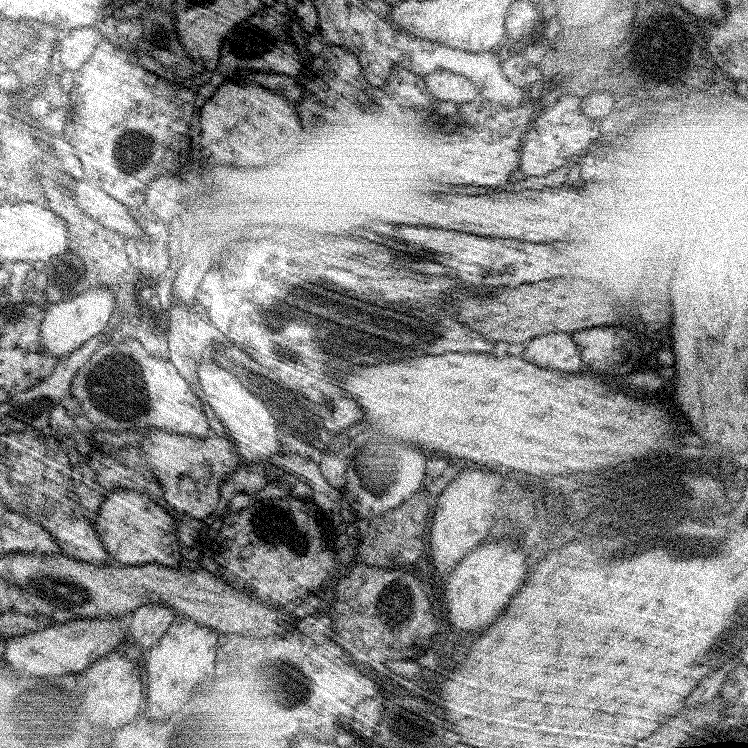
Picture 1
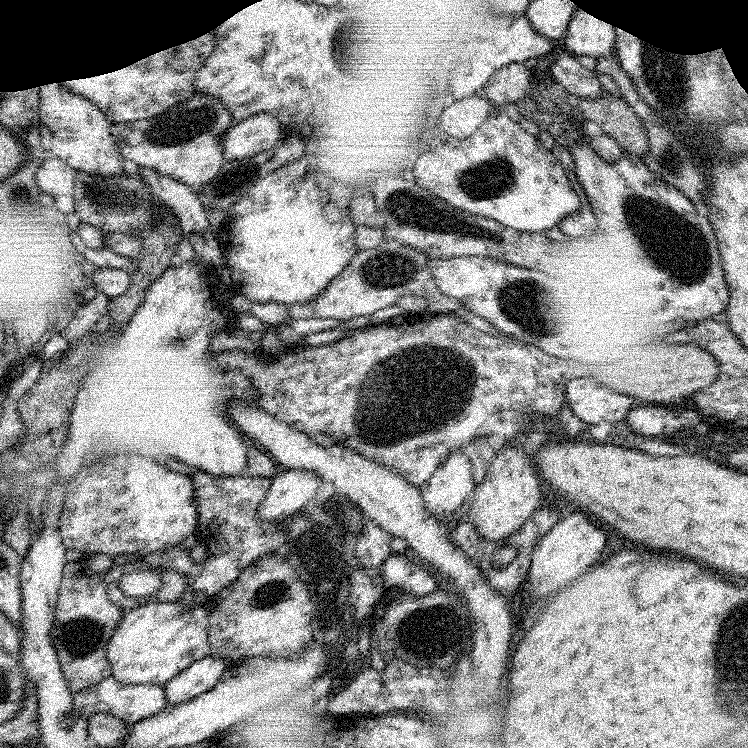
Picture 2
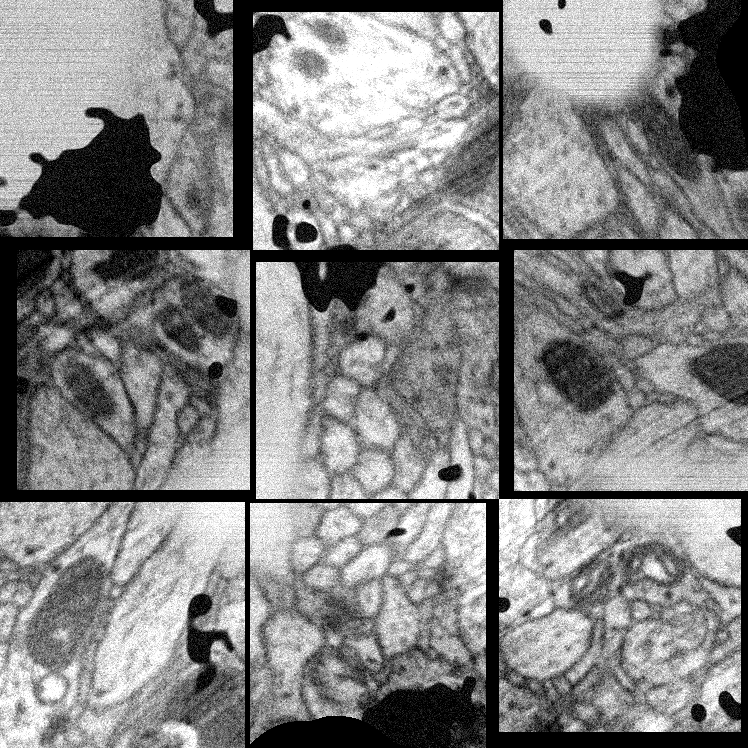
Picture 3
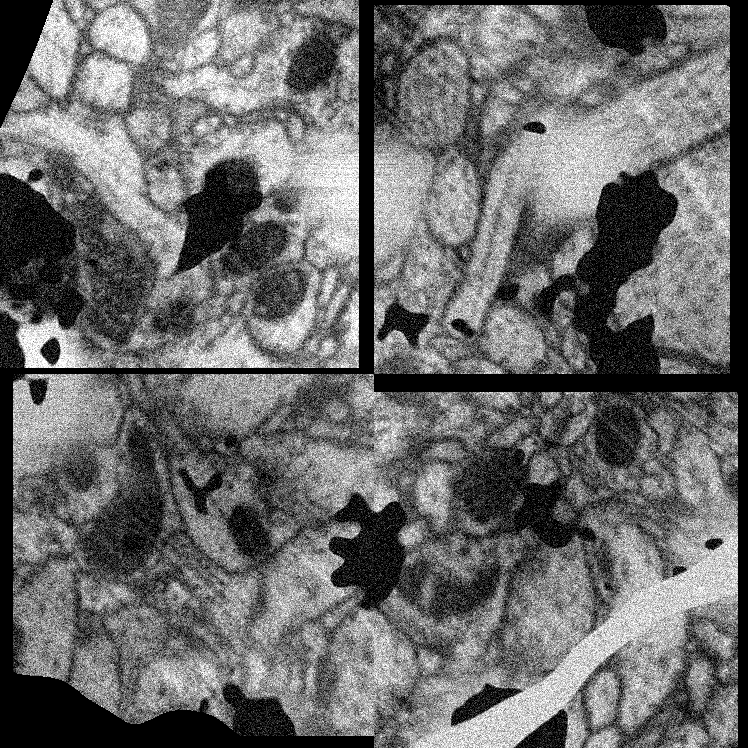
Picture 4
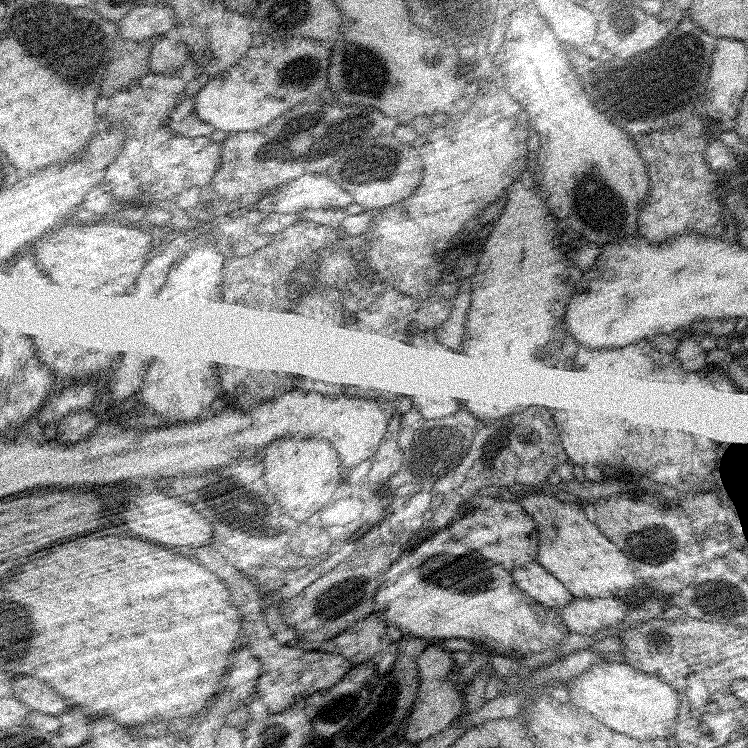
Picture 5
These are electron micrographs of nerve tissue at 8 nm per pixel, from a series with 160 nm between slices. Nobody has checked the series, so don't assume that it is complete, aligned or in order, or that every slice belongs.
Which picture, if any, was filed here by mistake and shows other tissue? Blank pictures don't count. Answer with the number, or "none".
3

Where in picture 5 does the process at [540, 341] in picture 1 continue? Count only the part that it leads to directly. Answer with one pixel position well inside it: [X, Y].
[183, 372]

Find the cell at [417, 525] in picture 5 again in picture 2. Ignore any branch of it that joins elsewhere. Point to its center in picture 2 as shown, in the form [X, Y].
[375, 549]

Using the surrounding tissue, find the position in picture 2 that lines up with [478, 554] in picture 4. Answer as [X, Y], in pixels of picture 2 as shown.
[283, 527]

